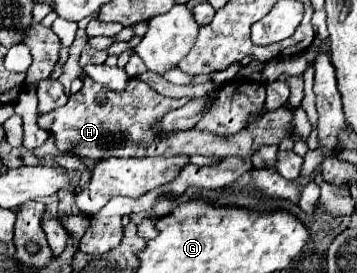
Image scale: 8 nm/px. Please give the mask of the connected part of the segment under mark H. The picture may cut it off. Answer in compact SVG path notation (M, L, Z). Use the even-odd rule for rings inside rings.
M82 76L84 80L84 86L78 94L70 96L68 104L64 108L58 108L58 110L52 110L48 114L40 114L38 116L38 126L44 128L46 132L50 132L56 140L56 146L60 152L64 154L74 154L82 160L106 160L106 158L122 158L122 156L174 156L174 154L186 154L186 156L196 156L196 154L202 154L202 156L218 156L218 158L230 158L230 156L242 156L242 158L250 158L252 152L264 144L280 144L286 134L290 134L290 114L292 110L288 110L286 106L278 108L278 110L272 110L272 112L266 112L264 116L260 116L258 120L254 120L250 126L246 126L244 130L240 130L238 134L230 134L230 136L218 136L214 132L208 132L208 130L180 130L180 132L170 132L170 134L164 134L164 132L156 132L154 130L154 124L160 122L160 118L174 110L174 108L180 108L184 106L184 98L166 98L158 92L154 92L146 82L138 80L138 78L130 78L126 88L116 92L116 90L104 90L102 84L96 84L92 78L88 76ZM98 94L106 94L108 102L106 106L98 106L96 104L96 96Z

